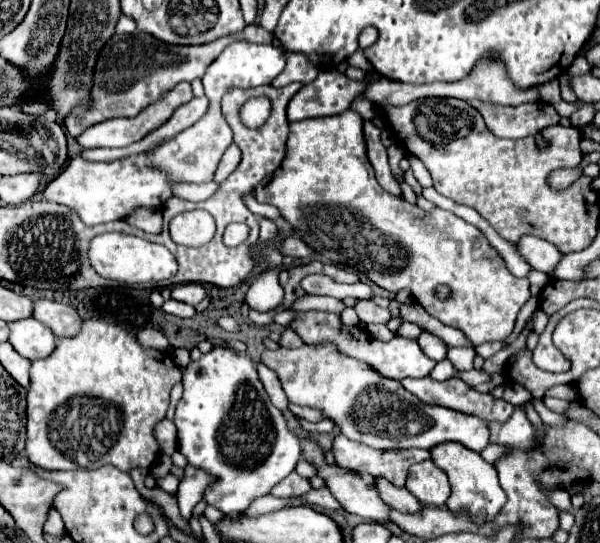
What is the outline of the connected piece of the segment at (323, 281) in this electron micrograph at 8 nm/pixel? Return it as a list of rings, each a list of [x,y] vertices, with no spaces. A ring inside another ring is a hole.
[[[308,275],[300,283],[306,293],[317,296],[330,296],[340,301],[347,297],[368,299],[372,295],[366,283],[344,284],[332,281],[326,275]]]

